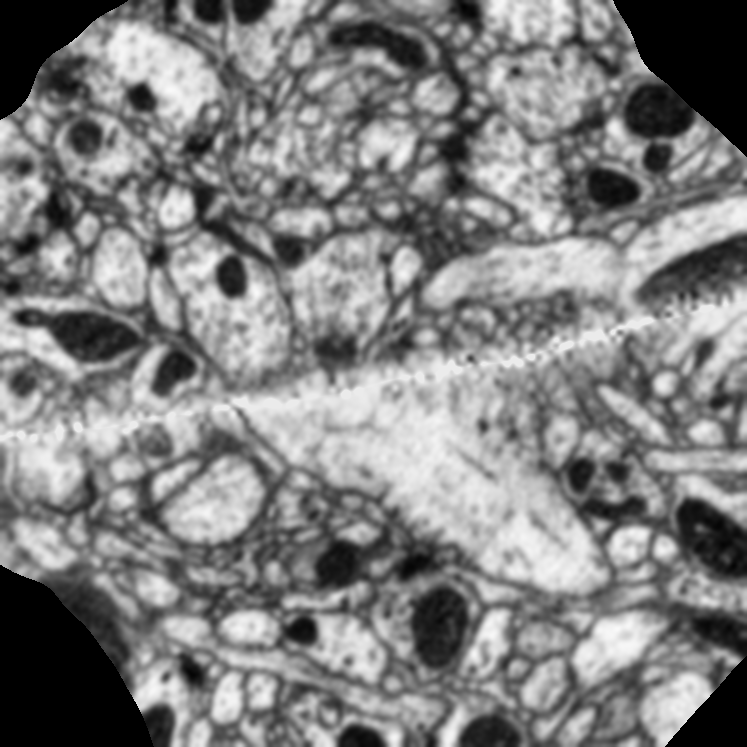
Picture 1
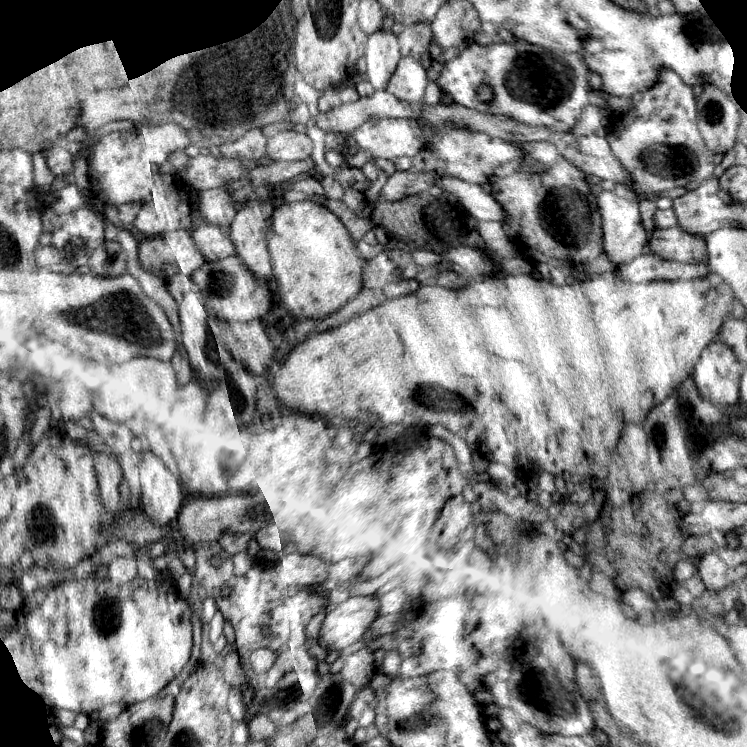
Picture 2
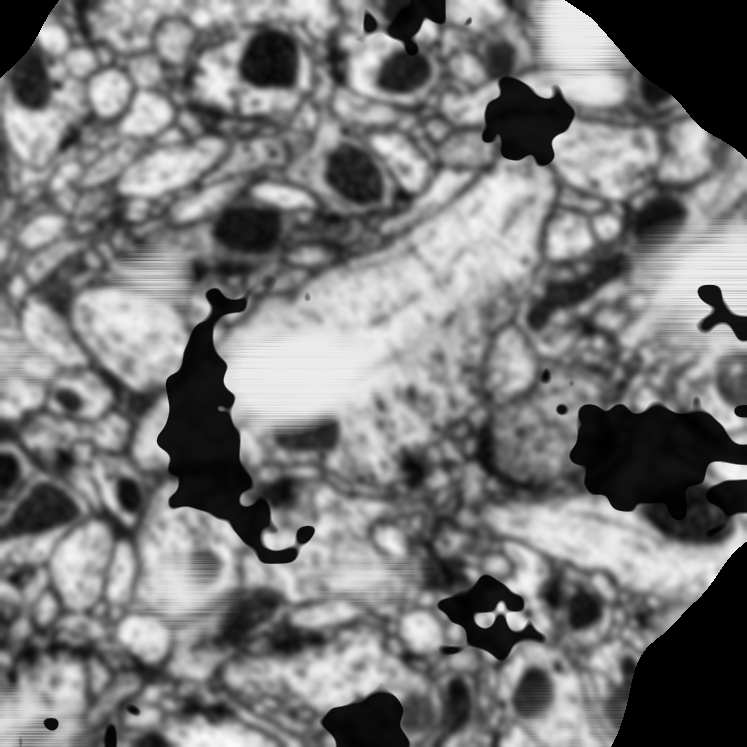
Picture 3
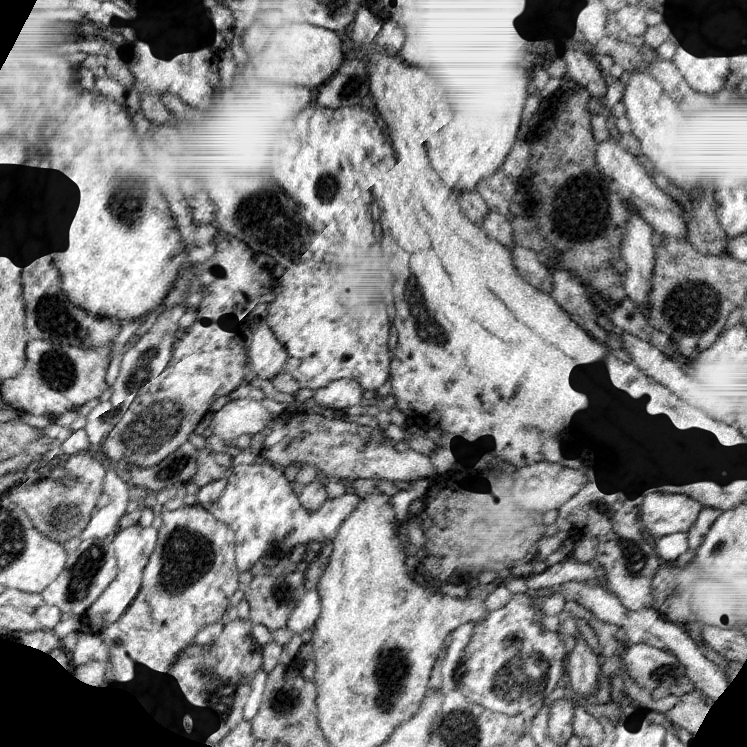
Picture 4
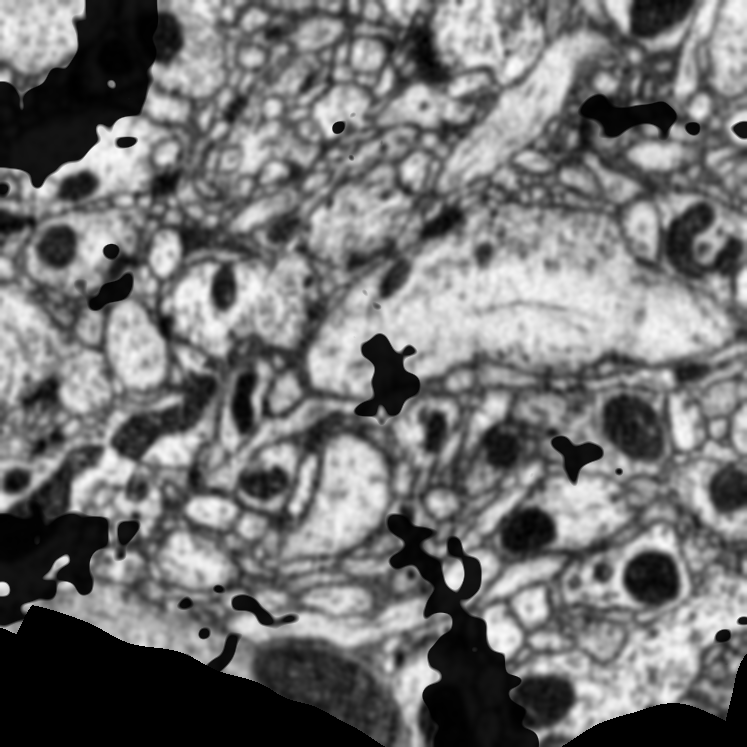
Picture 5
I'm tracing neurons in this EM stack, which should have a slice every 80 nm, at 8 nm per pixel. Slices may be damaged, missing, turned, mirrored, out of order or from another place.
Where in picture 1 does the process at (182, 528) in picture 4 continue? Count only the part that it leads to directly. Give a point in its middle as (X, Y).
(544, 93)

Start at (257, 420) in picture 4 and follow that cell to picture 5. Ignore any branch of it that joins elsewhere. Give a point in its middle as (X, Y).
(343, 109)

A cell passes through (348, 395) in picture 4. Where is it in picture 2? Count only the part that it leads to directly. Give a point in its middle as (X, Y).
(454, 521)

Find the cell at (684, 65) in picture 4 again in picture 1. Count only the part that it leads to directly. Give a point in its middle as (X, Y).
(261, 690)

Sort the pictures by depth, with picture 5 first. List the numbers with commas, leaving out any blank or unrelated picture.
5, 1, 2, 3, 4

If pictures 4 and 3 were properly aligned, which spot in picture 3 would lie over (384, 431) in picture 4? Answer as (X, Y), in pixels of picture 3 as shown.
(434, 505)

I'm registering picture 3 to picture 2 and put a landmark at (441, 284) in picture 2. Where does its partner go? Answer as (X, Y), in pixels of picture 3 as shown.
(271, 295)

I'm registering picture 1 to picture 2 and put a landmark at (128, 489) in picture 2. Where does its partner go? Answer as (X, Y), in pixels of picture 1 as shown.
(148, 192)

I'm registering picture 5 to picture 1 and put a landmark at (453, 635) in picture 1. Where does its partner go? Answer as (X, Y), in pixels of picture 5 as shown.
(651, 432)

